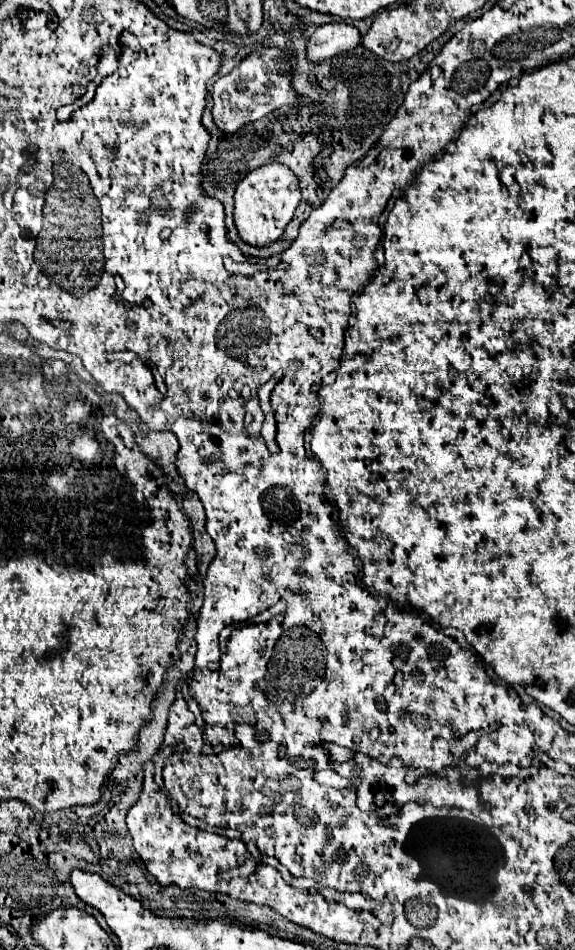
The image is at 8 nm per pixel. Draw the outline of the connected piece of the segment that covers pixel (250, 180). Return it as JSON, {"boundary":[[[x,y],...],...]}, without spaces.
{"boundary":[[[270,163],[250,171],[240,181],[234,195],[234,223],[238,227],[240,239],[258,247],[270,245],[284,233],[298,205],[300,205],[300,185],[292,169],[288,169],[282,163]]]}

